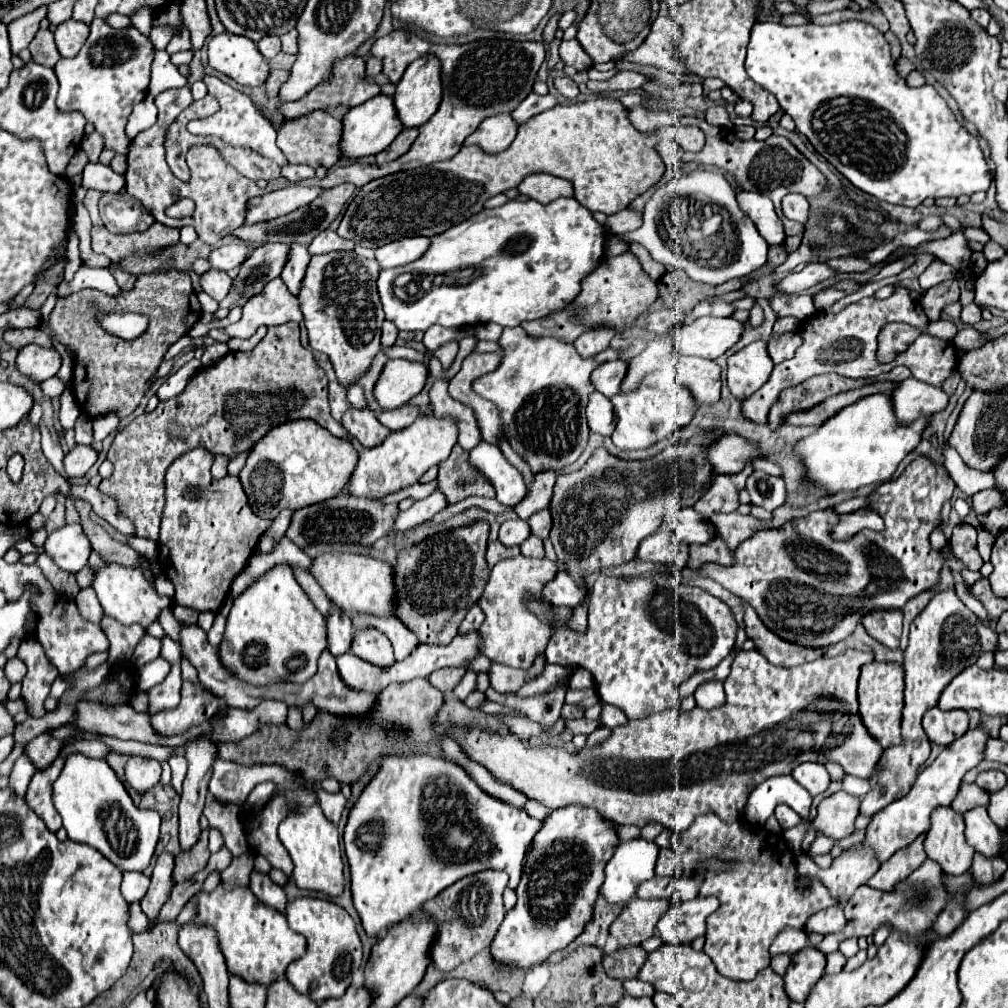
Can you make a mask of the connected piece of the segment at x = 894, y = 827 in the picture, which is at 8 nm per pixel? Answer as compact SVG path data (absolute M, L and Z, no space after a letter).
M976 728L976 730L968 730L964 736L960 736L950 746L946 746L940 752L940 756L918 774L912 790L904 798L894 800L892 804L888 804L886 808L882 808L882 812L876 812L872 816L872 820L870 820L870 824L866 828L864 840L860 844L852 846L852 848L858 848L858 846L870 848L874 852L876 860L884 862L898 848L904 848L918 834L924 834L930 828L930 812L936 806L950 806L952 800L954 800L954 796L958 794L962 776L982 760L982 750L986 746L988 736L990 734L984 728Z

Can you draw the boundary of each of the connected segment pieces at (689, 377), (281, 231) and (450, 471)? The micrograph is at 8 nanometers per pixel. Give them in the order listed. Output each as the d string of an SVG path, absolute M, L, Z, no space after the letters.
M680 356L678 376L698 406L716 404L720 400L720 366L714 360Z
M344 182L344 184L338 184L334 188L328 188L324 190L314 202L282 216L282 218L274 218L270 222L262 222L262 224L252 224L252 226L240 226L234 230L236 236L244 238L246 242L256 242L256 244L266 244L266 242L284 242L284 244L290 244L290 242L300 242L304 246L308 246L316 234L320 234L322 230L328 228L328 224L332 224L332 220L342 212L344 204L352 198L354 190L358 186L352 184L352 182Z
M458 444L452 448L452 454L438 468L440 490L448 496L450 504L472 494L494 498L492 484L478 470L470 468L468 452L458 448Z

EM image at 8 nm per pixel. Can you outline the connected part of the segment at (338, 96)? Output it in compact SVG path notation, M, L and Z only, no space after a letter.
M348 56L344 60L338 60L332 64L332 76L326 78L324 82L320 82L314 90L310 90L304 98L296 100L296 102L288 102L284 106L280 106L278 110L286 116L286 118L294 118L294 116L302 116L304 112L310 112L314 108L326 108L326 106L336 106L336 104L348 104L348 106L356 106L366 102L368 98L374 98L380 94L380 86L378 84L370 84L364 78L364 60L360 56Z

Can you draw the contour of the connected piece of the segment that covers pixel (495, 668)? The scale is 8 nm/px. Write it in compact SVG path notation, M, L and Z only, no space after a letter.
M536 656L534 664L528 670L516 670L504 664L492 664L490 668L490 684L498 692L517 692L526 682L533 680L544 672L546 656Z

